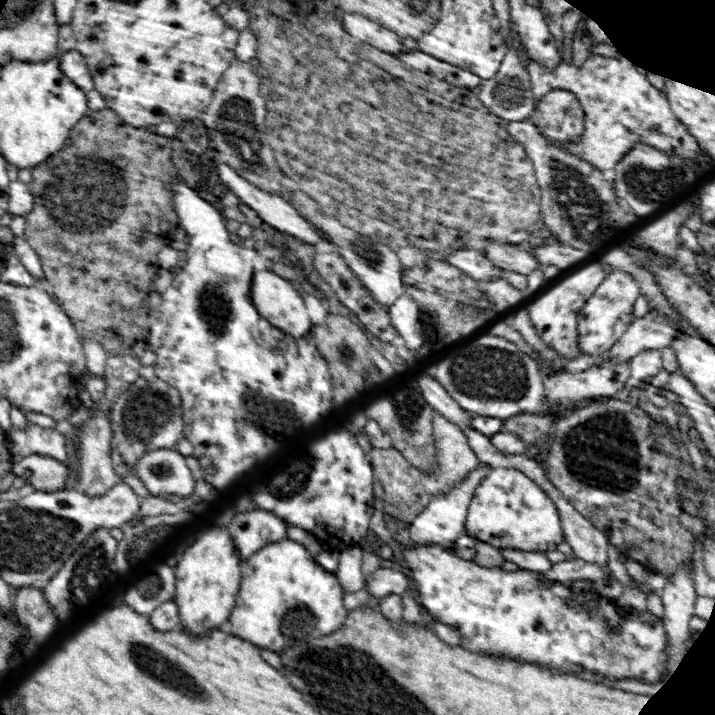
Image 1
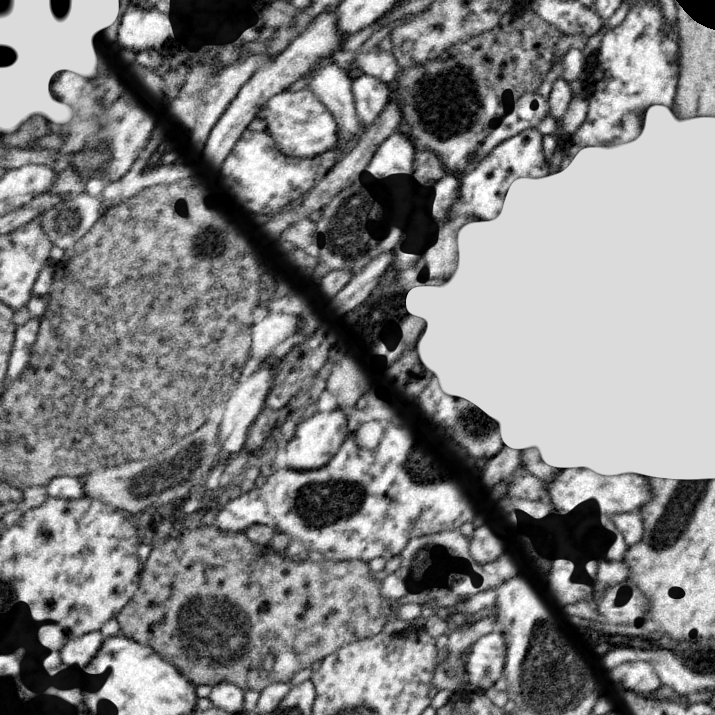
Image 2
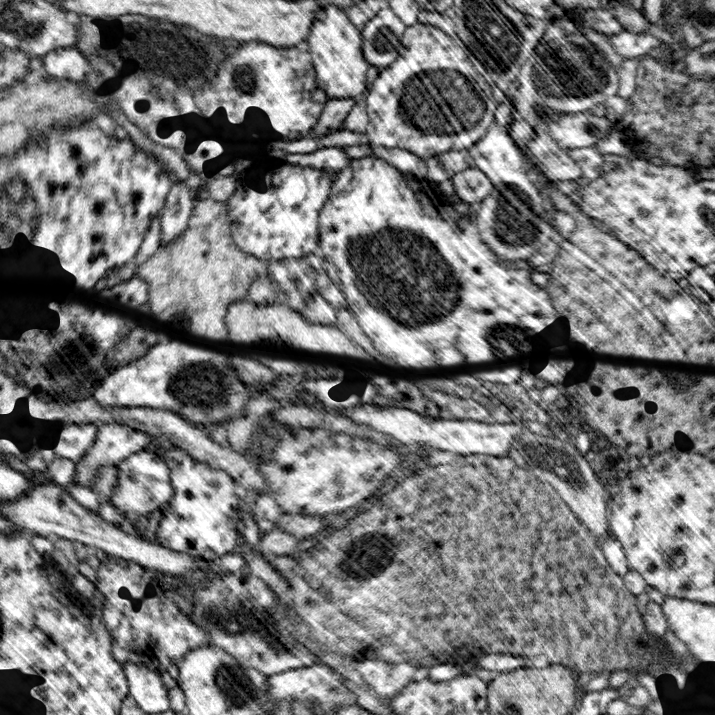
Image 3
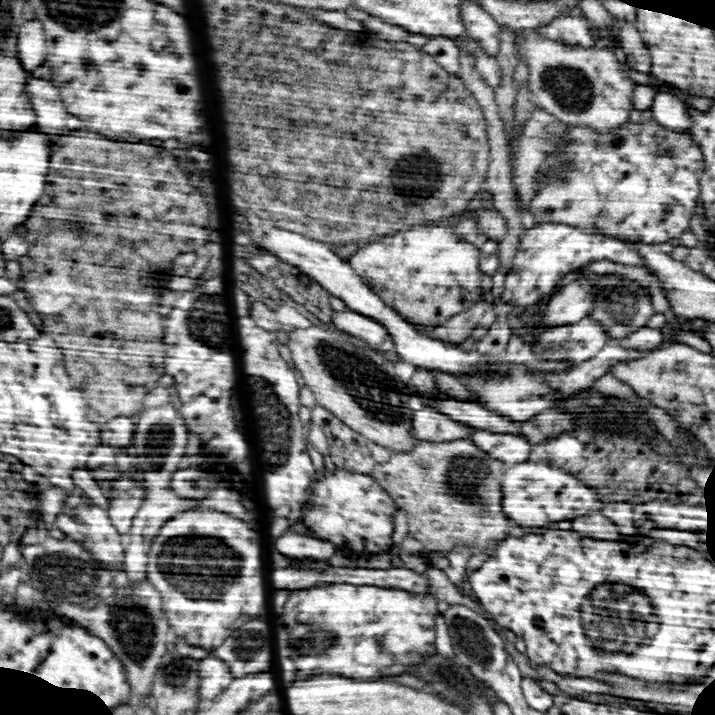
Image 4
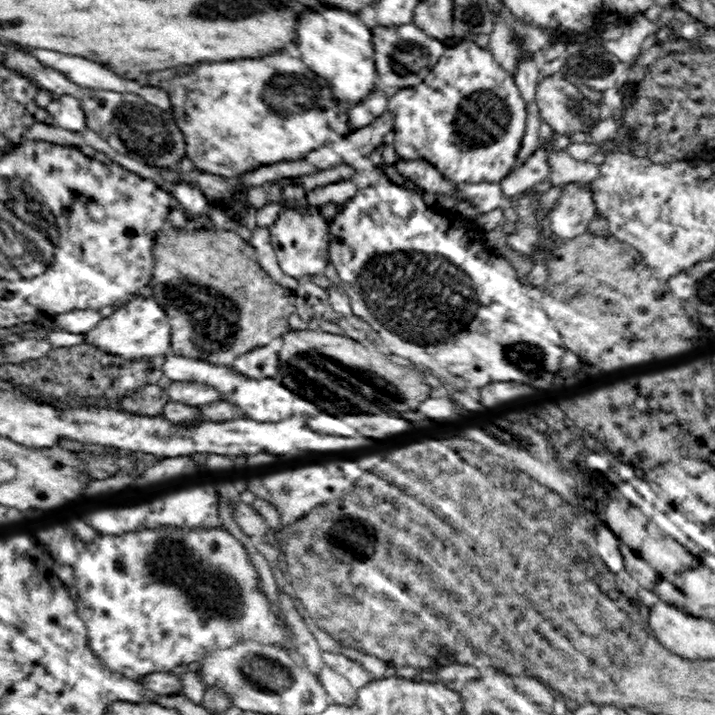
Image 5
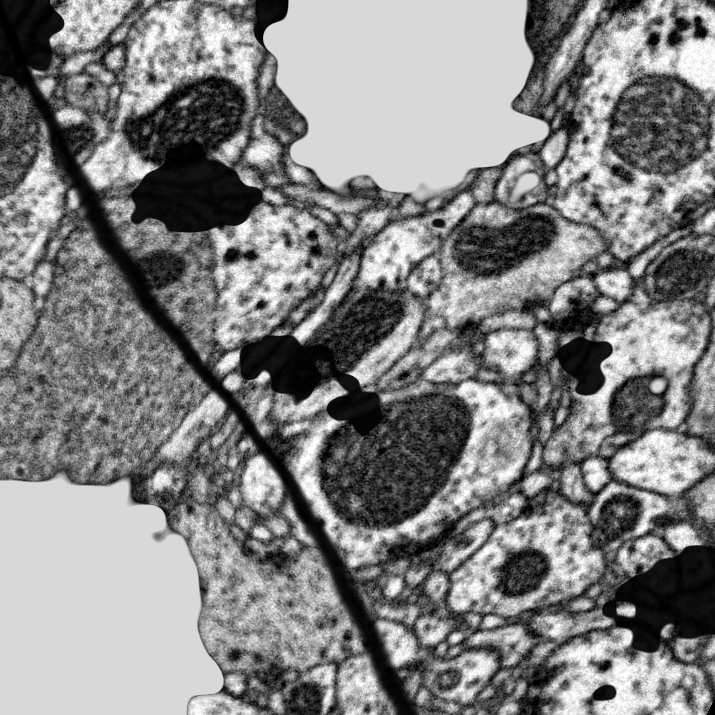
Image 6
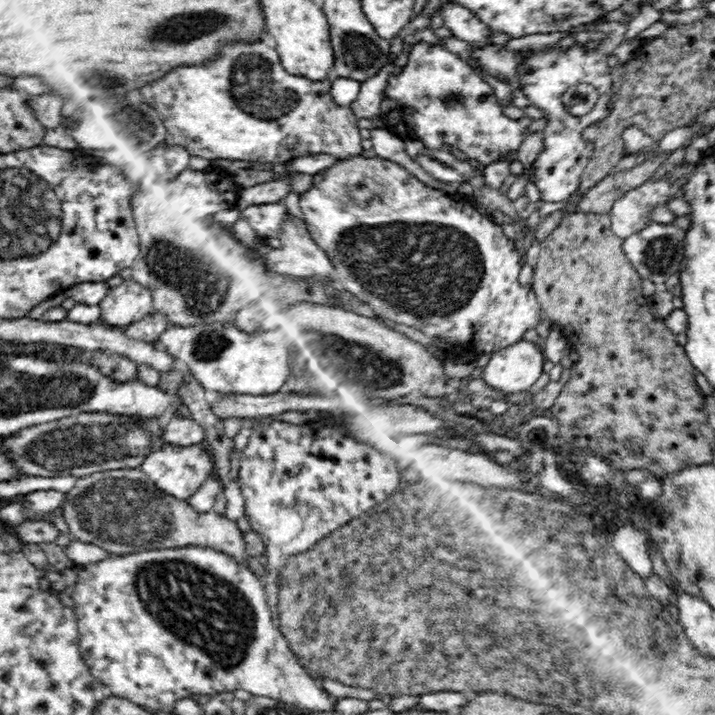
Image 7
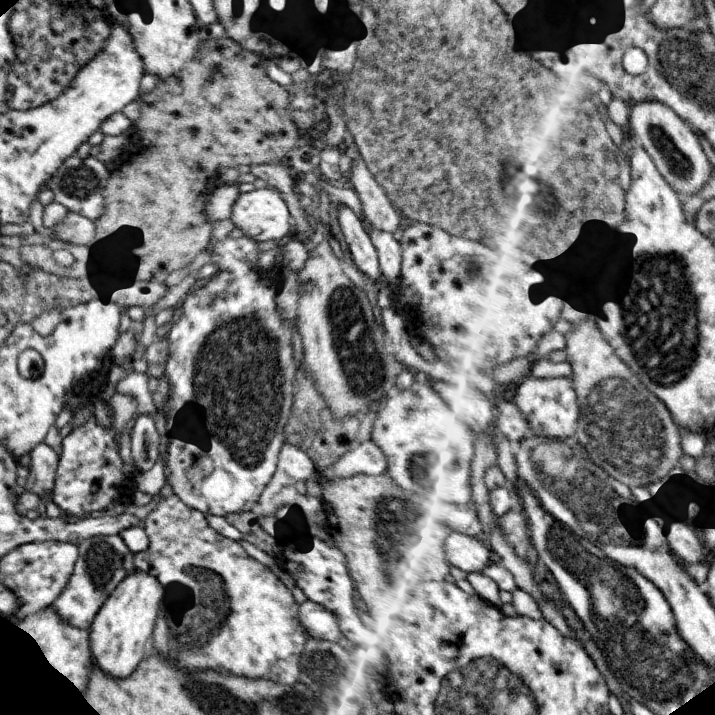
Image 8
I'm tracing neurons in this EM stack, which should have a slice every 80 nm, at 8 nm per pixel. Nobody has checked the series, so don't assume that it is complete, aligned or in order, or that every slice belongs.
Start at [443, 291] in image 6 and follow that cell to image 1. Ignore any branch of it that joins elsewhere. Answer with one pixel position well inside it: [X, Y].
[408, 489]

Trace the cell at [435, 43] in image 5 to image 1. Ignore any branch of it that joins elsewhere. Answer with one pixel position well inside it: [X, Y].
[153, 583]

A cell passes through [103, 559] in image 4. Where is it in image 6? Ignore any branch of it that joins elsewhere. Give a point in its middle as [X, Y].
[515, 641]

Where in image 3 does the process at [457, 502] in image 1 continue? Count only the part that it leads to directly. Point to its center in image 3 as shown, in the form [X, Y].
[176, 209]

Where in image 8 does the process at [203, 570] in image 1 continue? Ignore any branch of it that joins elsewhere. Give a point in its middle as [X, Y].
[121, 626]

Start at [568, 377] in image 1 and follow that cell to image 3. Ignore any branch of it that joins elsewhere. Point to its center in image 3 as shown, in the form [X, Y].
[71, 442]

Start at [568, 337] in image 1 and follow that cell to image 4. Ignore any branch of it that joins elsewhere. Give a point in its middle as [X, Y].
[549, 251]

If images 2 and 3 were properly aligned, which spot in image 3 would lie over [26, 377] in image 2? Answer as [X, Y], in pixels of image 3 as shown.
[540, 642]

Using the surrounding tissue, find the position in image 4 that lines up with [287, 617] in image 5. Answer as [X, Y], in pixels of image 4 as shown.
[513, 121]

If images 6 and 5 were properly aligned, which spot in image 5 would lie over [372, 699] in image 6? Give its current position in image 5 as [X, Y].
[677, 221]

